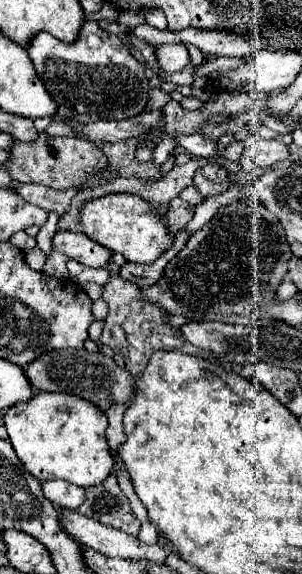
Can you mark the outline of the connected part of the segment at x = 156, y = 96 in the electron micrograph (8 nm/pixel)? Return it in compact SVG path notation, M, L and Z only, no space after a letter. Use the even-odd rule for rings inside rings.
M151 88L149 93L150 99L144 109L145 112L149 112L153 109L161 110L163 109L163 106L171 100L170 94L159 88Z

